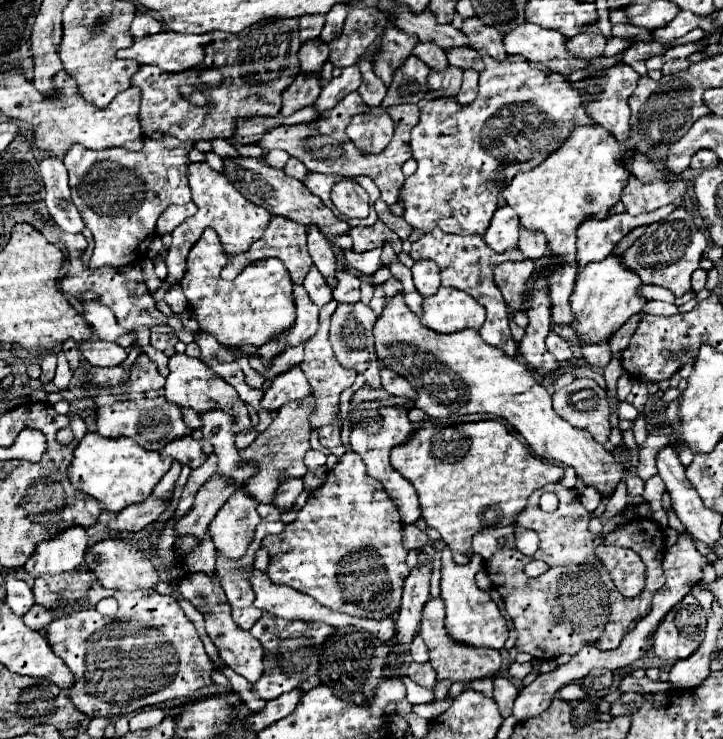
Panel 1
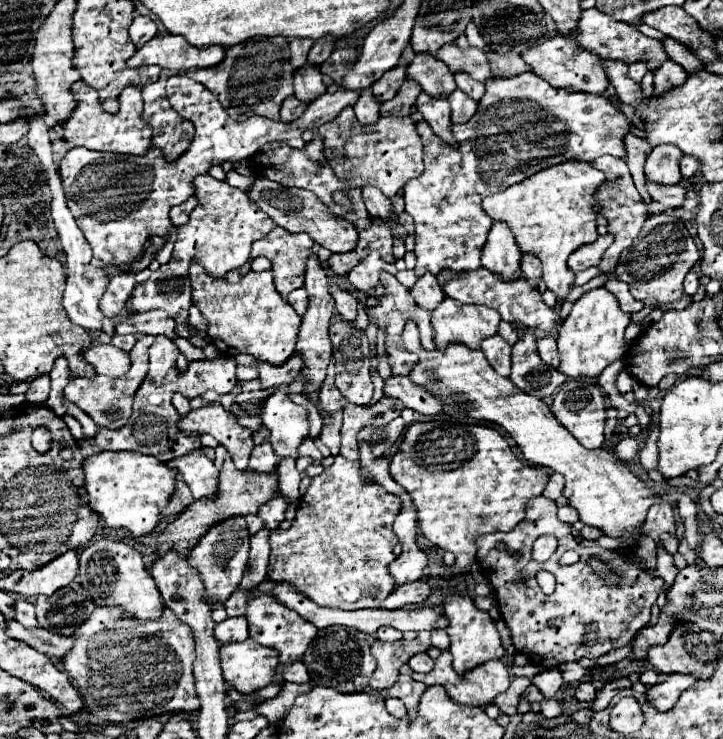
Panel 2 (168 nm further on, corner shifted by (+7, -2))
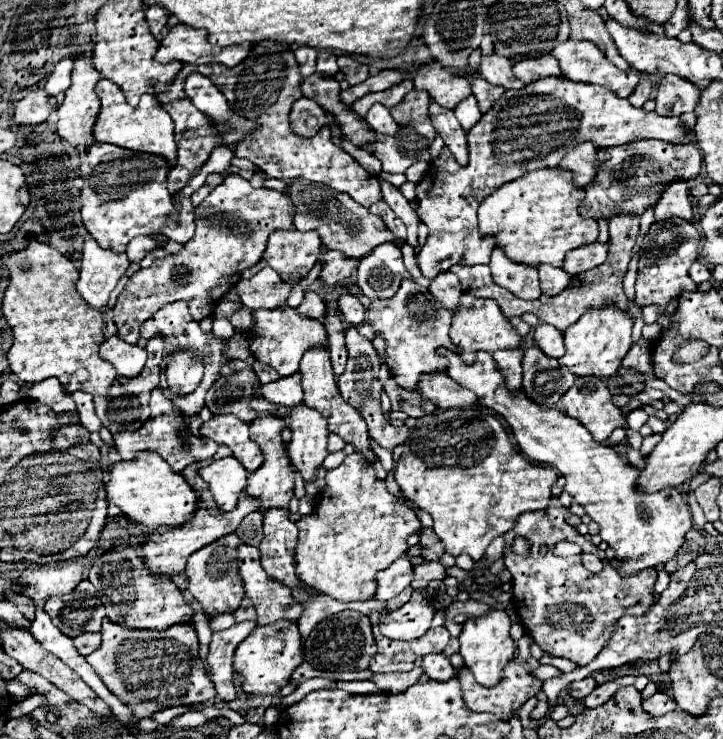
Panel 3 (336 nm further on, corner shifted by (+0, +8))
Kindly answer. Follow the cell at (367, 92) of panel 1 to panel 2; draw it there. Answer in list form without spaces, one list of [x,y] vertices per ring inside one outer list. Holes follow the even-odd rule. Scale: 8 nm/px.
[[[369,88],[363,90],[363,94],[357,100],[357,106],[353,110],[361,124],[375,124],[379,118],[379,104],[373,102],[373,94],[369,94]]]

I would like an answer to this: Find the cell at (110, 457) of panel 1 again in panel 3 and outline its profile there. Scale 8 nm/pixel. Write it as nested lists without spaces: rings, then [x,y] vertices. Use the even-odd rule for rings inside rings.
[[[138,452],[132,460],[120,460],[112,464],[108,472],[108,482],[104,482],[106,500],[116,504],[124,516],[144,526],[180,526],[194,514],[198,494],[182,478],[182,474],[172,472],[168,462],[158,452]]]

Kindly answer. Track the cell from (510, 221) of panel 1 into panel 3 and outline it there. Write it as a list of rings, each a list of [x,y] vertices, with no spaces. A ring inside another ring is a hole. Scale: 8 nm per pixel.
[[[500,248],[492,250],[492,258],[490,258],[488,266],[492,270],[492,278],[496,280],[496,284],[504,286],[518,298],[524,298],[524,300],[540,298],[542,290],[538,286],[538,270],[536,268],[508,260],[504,256],[504,252],[500,252]]]

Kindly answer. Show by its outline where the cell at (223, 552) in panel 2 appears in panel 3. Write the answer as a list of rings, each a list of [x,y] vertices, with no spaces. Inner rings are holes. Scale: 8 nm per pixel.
[[[232,532],[228,536],[222,536],[222,540],[214,540],[212,544],[200,548],[200,552],[194,552],[188,558],[188,564],[186,564],[186,576],[190,578],[188,590],[202,604],[208,616],[234,612],[240,606],[240,600],[244,598],[244,586],[240,580],[238,556],[236,556],[238,546],[240,546],[240,538],[236,532]]]

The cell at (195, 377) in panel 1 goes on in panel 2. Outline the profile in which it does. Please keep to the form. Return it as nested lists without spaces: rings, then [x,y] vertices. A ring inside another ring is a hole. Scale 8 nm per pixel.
[[[209,404],[199,410],[191,410],[185,418],[181,416],[177,426],[185,436],[193,432],[211,434],[221,446],[227,448],[237,470],[247,470],[247,462],[253,450],[253,432],[241,428],[221,404]]]

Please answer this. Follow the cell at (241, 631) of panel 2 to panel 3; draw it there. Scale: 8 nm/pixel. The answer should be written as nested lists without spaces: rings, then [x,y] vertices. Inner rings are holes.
[[[236,622],[234,626],[226,630],[218,630],[212,636],[210,642],[210,678],[216,686],[216,692],[222,700],[234,700],[236,698],[236,686],[234,686],[234,672],[232,672],[232,656],[236,646],[256,628],[256,622]]]

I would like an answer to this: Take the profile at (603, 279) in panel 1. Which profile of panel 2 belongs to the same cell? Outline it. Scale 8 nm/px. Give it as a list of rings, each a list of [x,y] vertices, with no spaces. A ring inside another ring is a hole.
[[[597,288],[585,292],[573,304],[569,318],[559,326],[557,344],[559,344],[561,364],[557,370],[569,378],[597,378],[611,362],[615,362],[625,354],[627,346],[623,334],[629,322],[631,316],[619,308],[617,298],[609,290]]]

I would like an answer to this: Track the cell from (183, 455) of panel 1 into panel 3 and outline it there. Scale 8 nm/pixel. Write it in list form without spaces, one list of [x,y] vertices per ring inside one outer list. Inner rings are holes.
[[[226,456],[220,460],[212,460],[208,466],[202,466],[198,474],[210,486],[218,508],[234,510],[240,492],[246,488],[248,472],[244,470],[244,466],[234,456]]]

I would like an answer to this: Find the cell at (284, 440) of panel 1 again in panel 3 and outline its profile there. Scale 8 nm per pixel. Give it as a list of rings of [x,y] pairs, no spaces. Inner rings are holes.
[[[246,492],[240,494],[240,500],[236,504],[236,508],[232,512],[218,512],[218,514],[212,514],[208,508],[198,508],[194,514],[192,514],[192,520],[188,520],[188,524],[182,524],[182,526],[176,526],[176,528],[168,528],[166,530],[166,536],[160,538],[160,560],[152,558],[152,556],[144,556],[144,564],[146,568],[152,572],[152,574],[166,574],[166,576],[172,576],[176,572],[182,572],[184,566],[186,566],[186,558],[190,554],[194,554],[196,550],[200,550],[202,546],[218,540],[220,536],[226,536],[228,532],[234,532],[240,524],[240,520],[250,514],[252,510],[258,510],[260,508],[260,500],[248,496]],[[166,554],[174,554],[170,558],[166,558]]]

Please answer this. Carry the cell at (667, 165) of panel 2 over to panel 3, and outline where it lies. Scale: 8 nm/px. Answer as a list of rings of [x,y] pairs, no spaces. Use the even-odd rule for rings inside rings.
[[[672,180],[672,184],[664,186],[658,204],[654,208],[656,220],[670,220],[672,216],[692,220],[692,202],[688,196],[688,182]]]

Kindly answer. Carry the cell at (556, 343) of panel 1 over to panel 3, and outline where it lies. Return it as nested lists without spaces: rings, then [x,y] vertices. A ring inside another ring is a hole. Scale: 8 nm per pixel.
[[[540,324],[536,328],[534,342],[536,342],[538,348],[542,348],[544,354],[548,354],[552,358],[564,356],[564,338],[562,338],[562,332],[552,328],[550,324]]]

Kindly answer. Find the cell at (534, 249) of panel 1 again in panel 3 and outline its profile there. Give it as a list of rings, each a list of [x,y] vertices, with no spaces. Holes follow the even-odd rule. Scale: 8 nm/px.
[[[538,264],[536,268],[540,274],[540,288],[544,294],[556,296],[558,292],[562,292],[570,284],[572,276],[568,276],[568,272],[560,270],[560,268],[554,268],[550,264]]]

